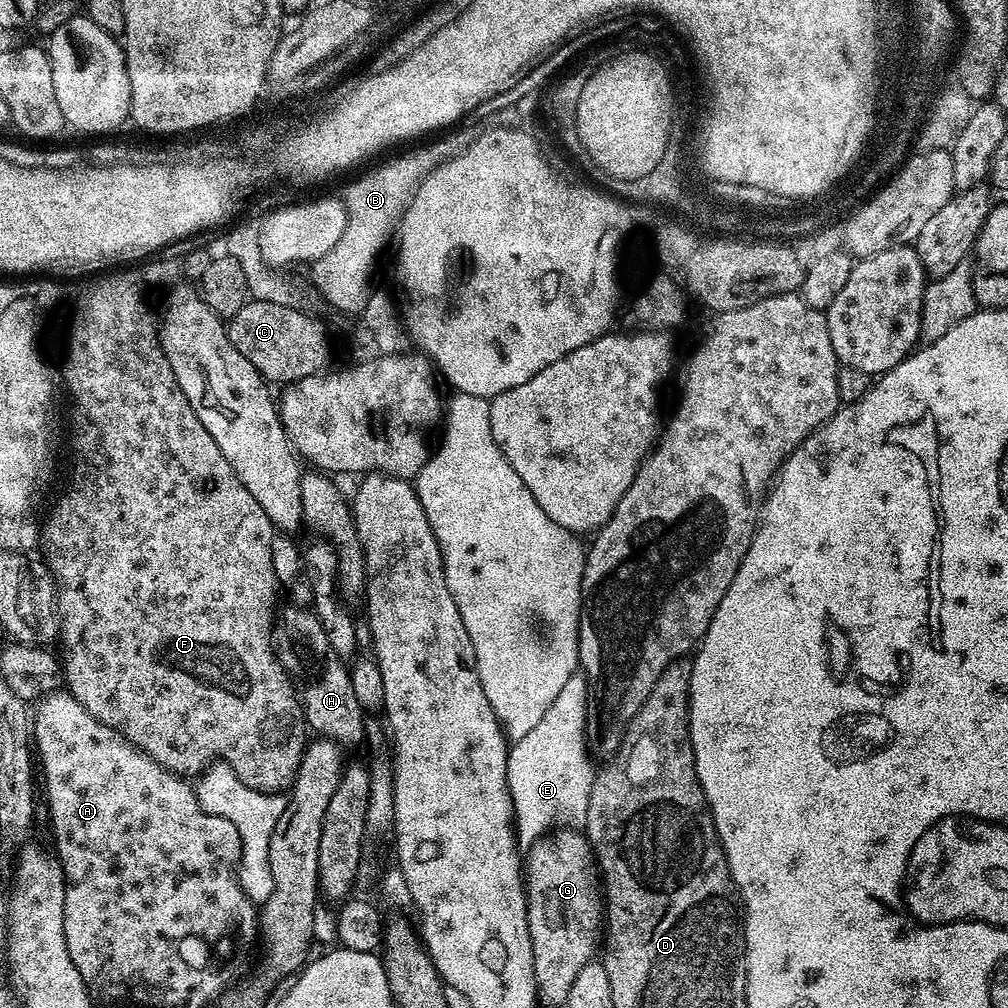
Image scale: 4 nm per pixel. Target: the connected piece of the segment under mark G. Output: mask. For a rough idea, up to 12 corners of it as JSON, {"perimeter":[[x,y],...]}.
{"perimeter":[[583,831],[526,852],[539,997],[564,1006],[606,904]]}

